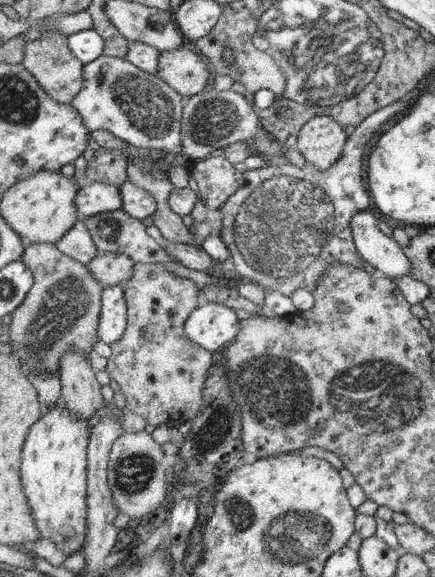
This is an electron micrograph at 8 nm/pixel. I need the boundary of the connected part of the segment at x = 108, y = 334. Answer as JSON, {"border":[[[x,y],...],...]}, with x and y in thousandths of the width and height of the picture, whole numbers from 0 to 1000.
{"border":[[[244,496],[237,504],[237,536],[230,539],[228,584],[260,598],[276,591],[292,570],[292,515],[285,499],[274,496]]]}

